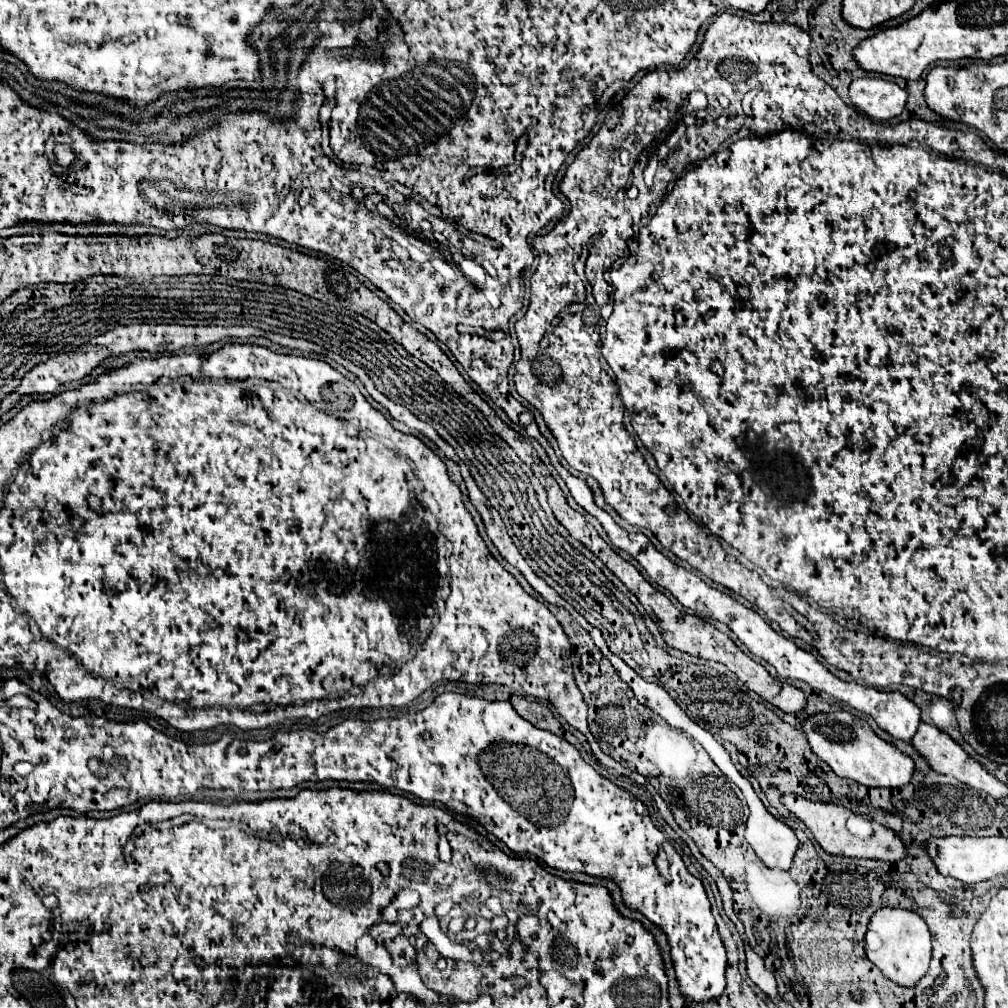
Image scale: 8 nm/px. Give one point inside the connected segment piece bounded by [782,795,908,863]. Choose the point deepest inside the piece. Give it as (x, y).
(839, 831)

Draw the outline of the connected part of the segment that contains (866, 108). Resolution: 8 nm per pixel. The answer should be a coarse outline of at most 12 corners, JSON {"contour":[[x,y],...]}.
{"contour":[[860,77],[850,99],[876,121],[898,117],[908,93],[894,81]]}

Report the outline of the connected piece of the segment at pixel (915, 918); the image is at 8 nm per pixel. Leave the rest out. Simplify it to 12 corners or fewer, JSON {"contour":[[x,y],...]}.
{"contour":[[878,909],[866,957],[894,983],[914,987],[932,947],[910,909]]}

